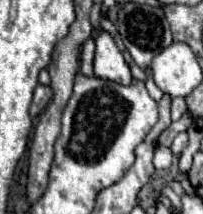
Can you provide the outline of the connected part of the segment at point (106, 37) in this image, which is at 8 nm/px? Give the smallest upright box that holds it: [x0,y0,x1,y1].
[95,31,133,85]

